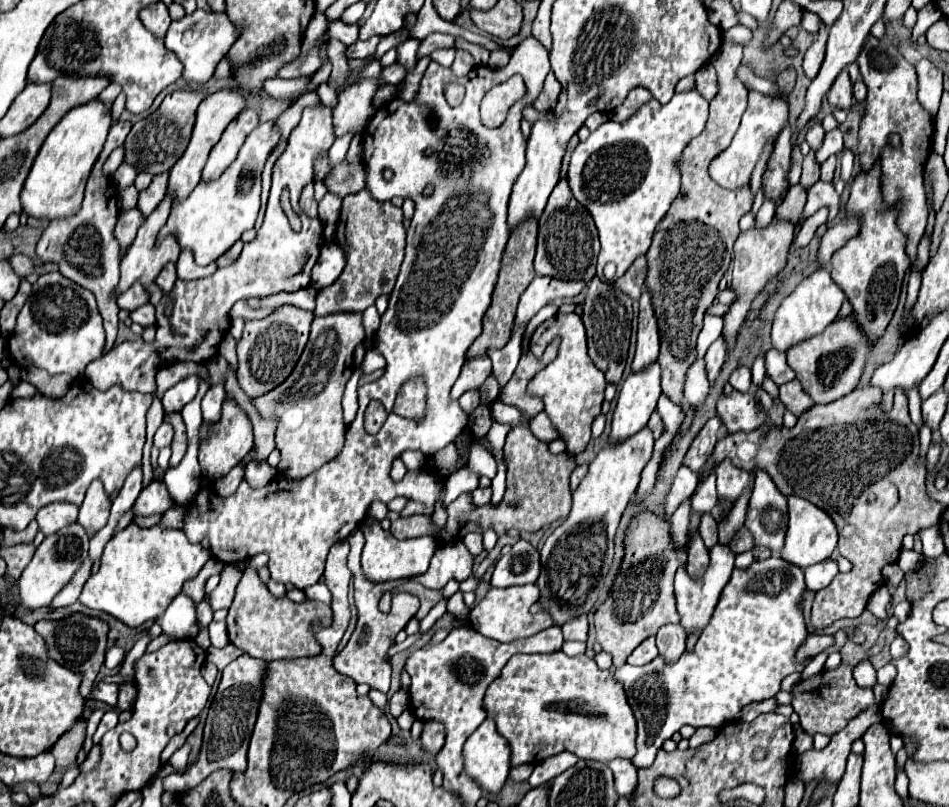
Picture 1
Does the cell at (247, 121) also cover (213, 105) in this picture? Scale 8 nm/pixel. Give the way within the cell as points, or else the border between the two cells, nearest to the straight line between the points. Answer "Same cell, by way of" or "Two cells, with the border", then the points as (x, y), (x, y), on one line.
Two cells, with the border (201, 182), (201, 173), (209, 158), (211, 149), (219, 141), (227, 125), (235, 117), (238, 117), (239, 113), (244, 109)

